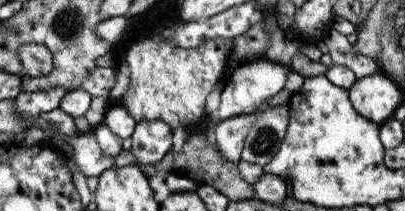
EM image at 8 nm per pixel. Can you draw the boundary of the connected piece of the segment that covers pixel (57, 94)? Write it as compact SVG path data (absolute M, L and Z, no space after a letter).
M53 87L37 92L21 92L16 96L16 113L22 117L33 119L41 113L59 108L61 99L66 96L69 89L65 87Z

